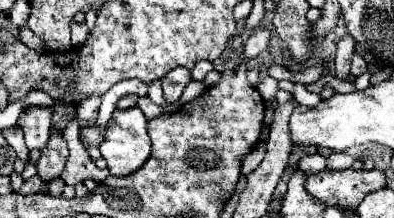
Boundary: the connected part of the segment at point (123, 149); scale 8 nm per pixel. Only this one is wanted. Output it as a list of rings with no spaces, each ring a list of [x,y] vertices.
[[[140,107],[114,111],[108,121],[104,143],[98,147],[108,161],[112,175],[122,177],[138,171],[150,157],[150,137],[146,133],[148,119]]]

